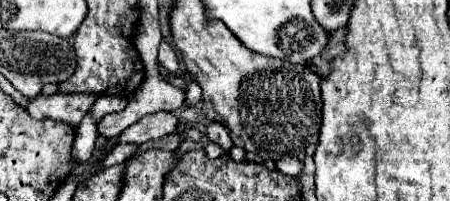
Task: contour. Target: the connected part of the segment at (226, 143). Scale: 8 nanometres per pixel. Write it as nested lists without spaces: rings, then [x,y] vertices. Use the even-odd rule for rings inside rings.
[[[214,121],[214,123],[210,123],[206,127],[206,137],[212,139],[212,141],[216,141],[216,143],[220,143],[226,151],[232,147],[232,137],[230,137],[228,129],[222,123],[218,123],[218,121]]]

